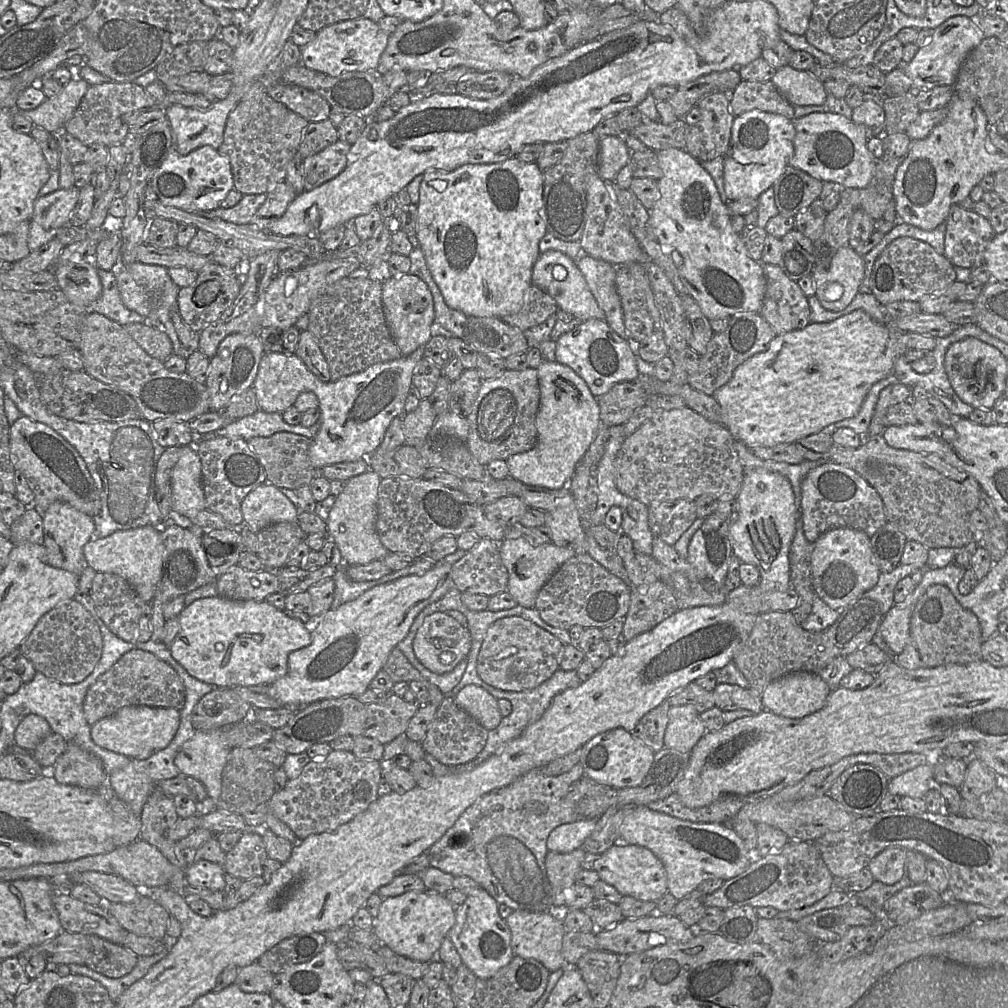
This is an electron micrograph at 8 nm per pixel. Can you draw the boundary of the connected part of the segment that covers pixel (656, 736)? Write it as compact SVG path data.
M667 700L647 712L631 731L632 735L655 753L664 747L670 705Z

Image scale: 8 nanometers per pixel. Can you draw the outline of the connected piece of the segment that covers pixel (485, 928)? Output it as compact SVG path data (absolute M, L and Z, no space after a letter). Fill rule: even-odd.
M484 889L467 896L464 903L455 910L456 922L447 935L457 949L462 964L467 966L477 979L492 978L514 957L510 930L498 912L498 906L498 902Z

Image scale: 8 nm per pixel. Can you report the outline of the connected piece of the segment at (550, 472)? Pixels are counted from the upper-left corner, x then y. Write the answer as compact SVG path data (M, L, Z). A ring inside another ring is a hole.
M542 359L537 378L540 391L535 417L537 442L529 451L511 455L506 463L509 477L526 485L560 489L567 486L576 466L589 449L601 425L598 398L571 368Z

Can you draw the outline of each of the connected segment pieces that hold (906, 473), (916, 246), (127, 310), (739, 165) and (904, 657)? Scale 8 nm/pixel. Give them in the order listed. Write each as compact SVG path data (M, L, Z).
M881 435L865 437L858 448L844 448L833 444L826 453L827 460L846 466L863 477L880 495L886 518L895 524L907 540L932 548L962 549L974 540L969 517L977 509L982 488L967 472L948 464L934 453L919 453L890 447Z
M911 237L893 240L876 259L870 277L871 289L882 306L895 301L919 301L923 296L946 289L956 280L954 265L926 242Z
M119 254L118 260L111 271L98 268L102 284L102 292L97 300L86 308L86 313L96 312L121 324L144 323L158 325L163 328L172 310L178 310L178 287L168 274L168 268L160 265L134 262L123 264Z
M751 110L734 118L731 128L731 139L724 157L723 182L728 201L742 198L756 198L770 188L782 175L794 154L794 121L785 116Z
M944 585L930 586L918 601L910 622L909 641L896 656L899 666L915 670L948 664L968 664L982 660L982 631L977 616L963 608Z

